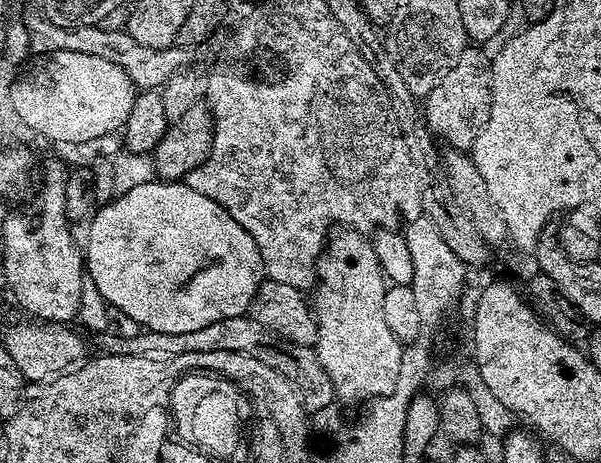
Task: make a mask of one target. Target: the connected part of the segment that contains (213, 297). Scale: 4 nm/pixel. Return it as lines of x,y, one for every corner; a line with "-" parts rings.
159,179
150,181
146,186
134,186
134,190
126,190
119,193
111,202
99,205
97,207
91,221
92,237
88,240
88,248
83,249
82,255
86,261
87,279
100,291
104,301
113,308
122,310
122,314
130,314
130,318
134,318
134,322
138,322
141,329
150,332
161,332
162,334
186,334
190,330
202,330
202,326
210,326
210,322
222,322
222,318
234,318
235,316
243,316
251,309
252,299
258,290
262,279
262,265
260,255
258,254
258,246
254,246
254,238
250,238
250,234
246,234
246,230
242,230
242,226
238,226
238,222
234,222
234,218
230,218
230,214
222,206
218,206
218,202
214,202
214,198
206,198
206,194
198,194
198,190
194,190
187,182
161,182

